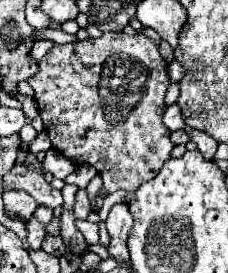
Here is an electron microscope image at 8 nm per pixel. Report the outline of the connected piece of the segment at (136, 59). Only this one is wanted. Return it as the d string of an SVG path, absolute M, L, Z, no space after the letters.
M104 33L98 39L88 37L76 43L54 45L40 61L38 75L28 83L36 91L34 99L52 149L74 165L92 165L102 177L100 195L124 189L128 193L124 203L130 205L138 185L154 179L166 159L170 159L174 143L170 141L170 129L166 129L162 121L162 113L166 111L164 95L170 85L168 63L160 55L158 45L146 35L128 37L126 33Z

